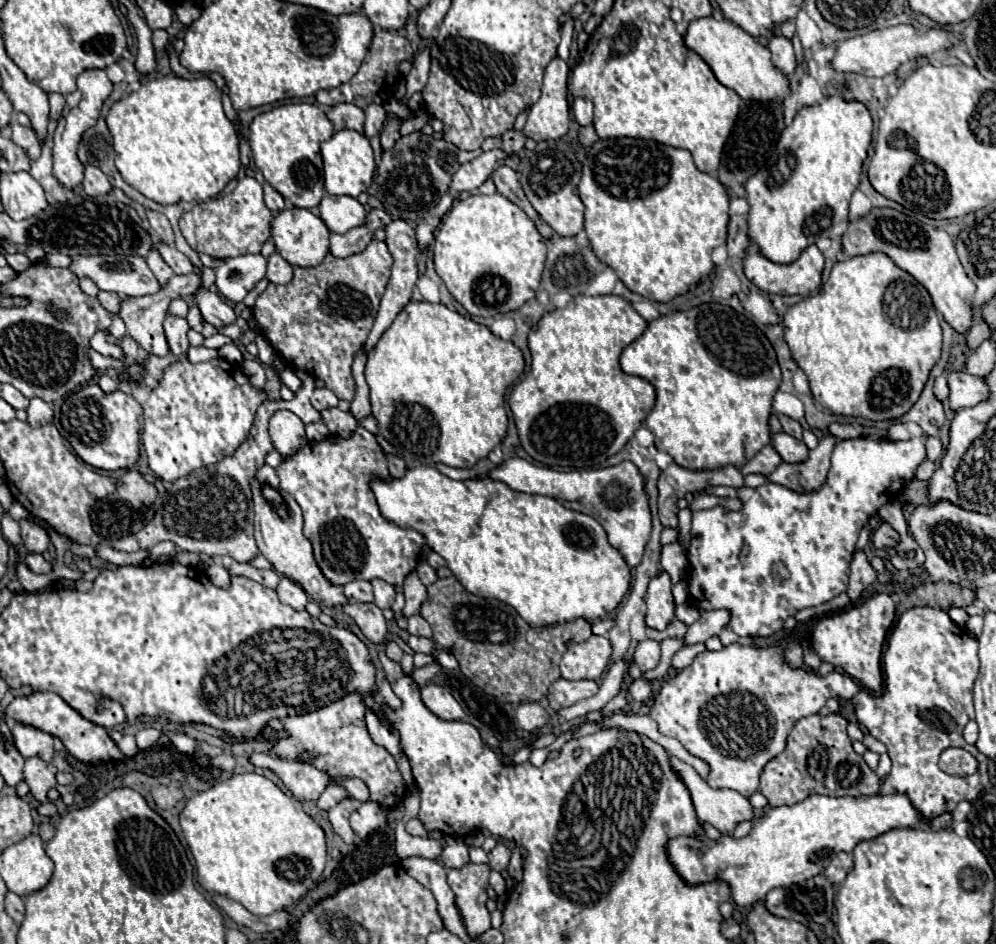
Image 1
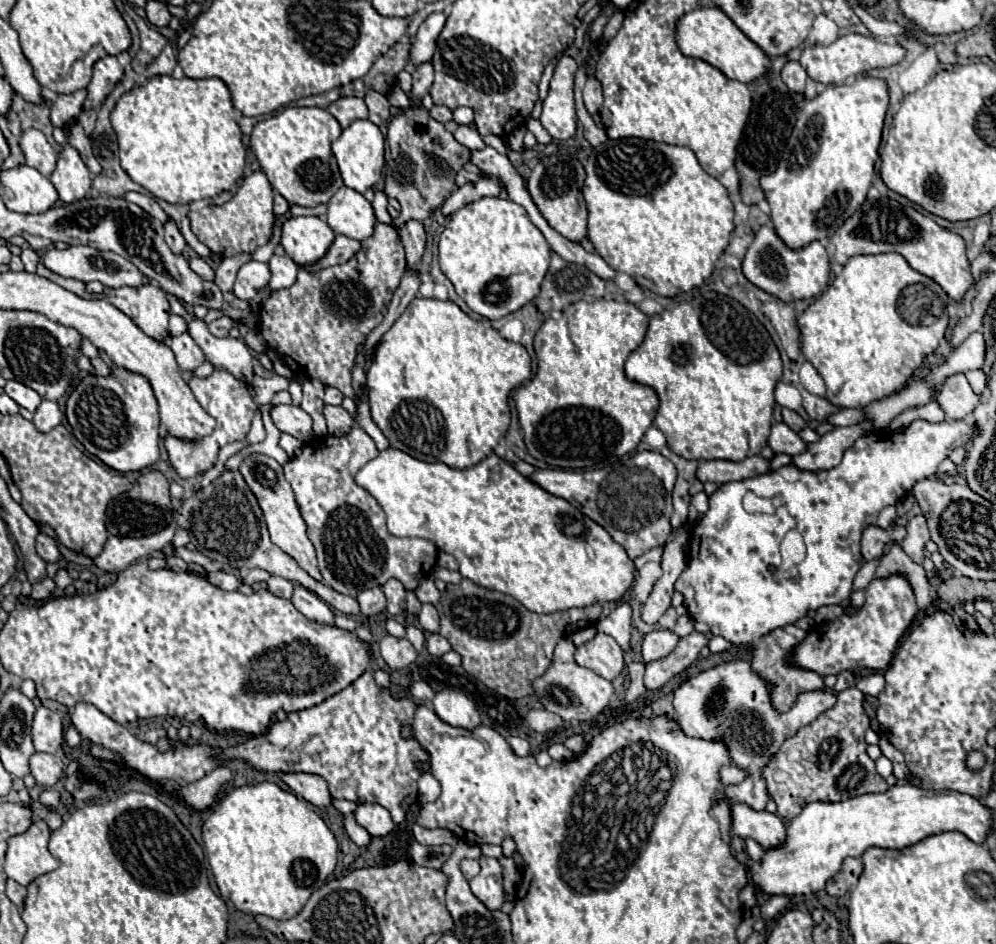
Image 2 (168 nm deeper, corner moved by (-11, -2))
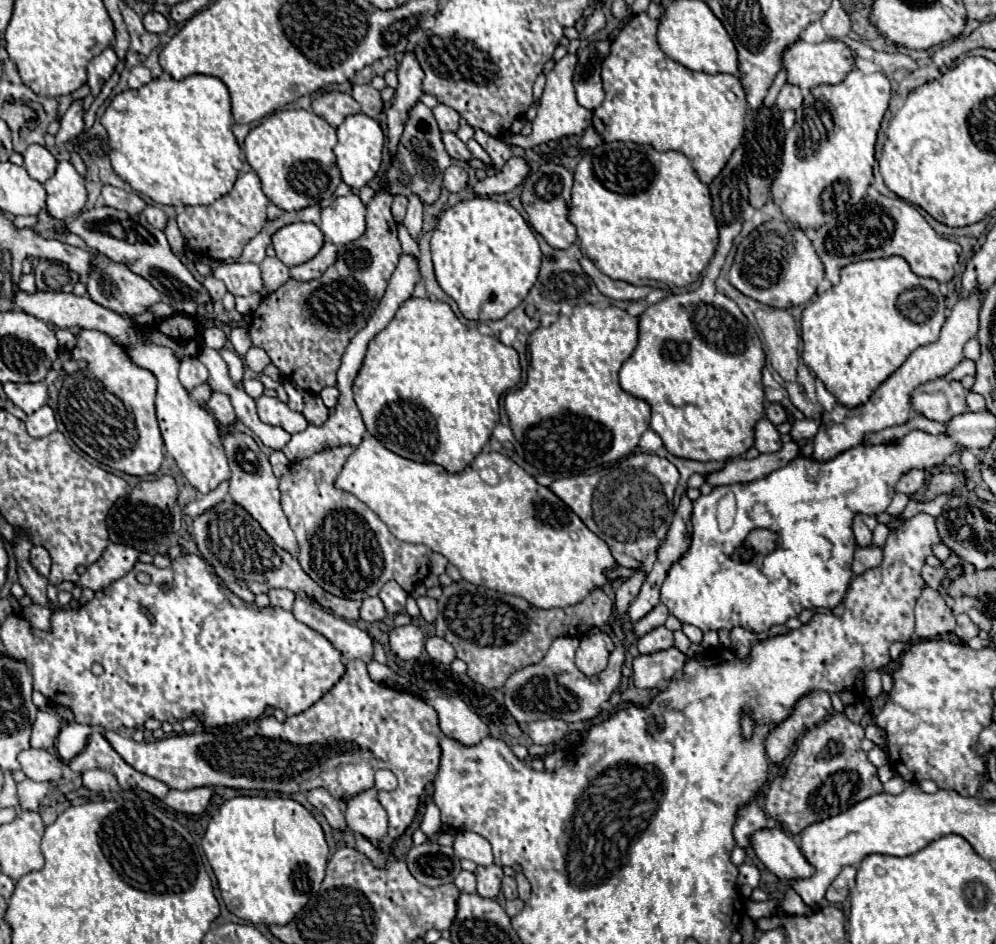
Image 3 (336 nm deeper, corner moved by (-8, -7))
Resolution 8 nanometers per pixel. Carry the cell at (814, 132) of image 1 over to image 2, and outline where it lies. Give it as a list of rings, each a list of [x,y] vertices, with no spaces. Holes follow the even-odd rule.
[[[857,76],[851,84],[827,86],[821,94],[803,104],[793,126],[791,140],[787,142],[785,154],[775,174],[763,176],[761,180],[761,188],[771,206],[775,230],[789,248],[803,248],[813,240],[823,240],[829,236],[829,230],[833,234],[843,222],[843,200],[847,204],[847,216],[851,216],[851,212],[855,212],[855,208],[859,208],[865,202],[867,190],[875,179],[875,162],[879,158],[878,148],[887,106],[887,82],[871,76]]]

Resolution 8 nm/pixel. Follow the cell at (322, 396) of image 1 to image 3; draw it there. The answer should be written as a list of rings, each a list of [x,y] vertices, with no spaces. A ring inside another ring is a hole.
[[[326,387],[320,391],[320,397],[328,409],[334,409],[338,403],[338,389],[336,387]]]

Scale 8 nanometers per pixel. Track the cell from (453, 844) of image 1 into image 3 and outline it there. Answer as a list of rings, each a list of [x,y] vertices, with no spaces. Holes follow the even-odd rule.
[[[462,871],[458,877],[456,877],[456,887],[460,889],[460,891],[464,891],[464,893],[476,893],[476,877],[474,877],[474,873],[470,873],[470,871]]]

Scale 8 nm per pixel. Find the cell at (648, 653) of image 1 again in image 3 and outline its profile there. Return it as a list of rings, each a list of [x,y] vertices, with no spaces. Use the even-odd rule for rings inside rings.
[[[656,627],[652,629],[650,633],[642,635],[640,641],[638,641],[638,651],[642,655],[648,655],[648,653],[656,653],[656,651],[664,651],[664,649],[670,649],[674,645],[674,637],[672,637],[672,631],[668,631],[666,627]]]

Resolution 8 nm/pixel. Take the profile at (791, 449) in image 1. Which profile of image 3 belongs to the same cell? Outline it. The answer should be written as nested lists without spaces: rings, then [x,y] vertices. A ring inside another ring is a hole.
[[[762,417],[756,423],[756,449],[760,453],[774,453],[782,449],[782,437],[776,429],[776,425],[772,425],[772,421],[768,421],[768,417]]]

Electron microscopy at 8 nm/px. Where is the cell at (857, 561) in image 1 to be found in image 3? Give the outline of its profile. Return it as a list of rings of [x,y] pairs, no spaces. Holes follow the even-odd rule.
[[[856,515],[856,517],[854,517],[852,529],[854,529],[856,543],[858,543],[860,547],[870,547],[874,527],[876,527],[876,519],[874,519],[874,517],[870,517],[870,515]]]

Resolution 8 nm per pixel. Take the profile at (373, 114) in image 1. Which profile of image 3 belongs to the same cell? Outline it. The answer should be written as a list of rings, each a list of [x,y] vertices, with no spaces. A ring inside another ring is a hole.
[[[354,85],[352,87],[352,97],[362,107],[362,113],[372,117],[372,119],[376,119],[384,109],[382,99],[380,99],[380,91],[376,91],[372,85]]]

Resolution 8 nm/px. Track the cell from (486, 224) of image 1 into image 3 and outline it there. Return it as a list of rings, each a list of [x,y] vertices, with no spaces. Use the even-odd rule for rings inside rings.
[[[474,197],[470,201],[460,201],[458,205],[450,207],[440,217],[430,247],[440,287],[458,303],[462,315],[474,321],[504,319],[514,307],[518,307],[536,283],[542,261],[540,245],[526,219],[510,203],[500,203],[490,197]]]

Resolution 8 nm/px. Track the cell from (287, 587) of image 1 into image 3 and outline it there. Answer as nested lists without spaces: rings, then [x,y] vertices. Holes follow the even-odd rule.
[[[296,597],[292,613],[298,621],[306,623],[314,631],[322,633],[328,641],[332,641],[332,645],[344,655],[344,659],[360,659],[366,663],[372,661],[372,639],[366,631],[328,613],[312,599]]]

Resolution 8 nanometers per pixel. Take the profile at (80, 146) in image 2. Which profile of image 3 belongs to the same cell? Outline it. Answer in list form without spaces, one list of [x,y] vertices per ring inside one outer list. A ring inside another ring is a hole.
[[[74,101],[74,103],[70,105],[70,109],[68,109],[68,111],[64,113],[64,117],[62,117],[62,127],[60,127],[60,131],[56,133],[56,143],[58,143],[58,141],[68,143],[72,137],[76,137],[76,135],[82,131],[82,127],[84,127],[82,115],[84,115],[84,111],[82,111],[82,101]]]

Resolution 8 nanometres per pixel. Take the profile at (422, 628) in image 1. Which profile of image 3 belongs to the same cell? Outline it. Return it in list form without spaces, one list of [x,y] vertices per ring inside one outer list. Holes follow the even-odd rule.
[[[418,597],[416,601],[418,601],[418,607],[420,607],[424,621],[434,623],[436,621],[436,601],[430,599],[430,597]]]

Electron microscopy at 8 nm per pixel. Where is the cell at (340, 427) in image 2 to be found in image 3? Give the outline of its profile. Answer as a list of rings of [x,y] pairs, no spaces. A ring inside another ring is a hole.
[[[306,393],[304,395],[304,411],[302,411],[302,415],[308,419],[310,425],[324,425],[326,419],[330,417],[330,409],[324,405],[320,395]]]

